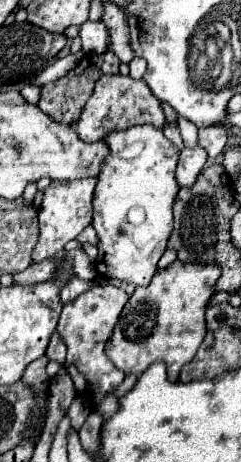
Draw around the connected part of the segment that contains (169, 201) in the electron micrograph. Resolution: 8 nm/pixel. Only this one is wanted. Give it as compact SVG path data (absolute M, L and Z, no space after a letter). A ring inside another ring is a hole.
M133 125L117 133L107 133L103 141L109 145L109 157L105 157L101 165L93 195L93 227L99 237L99 255L95 259L95 267L99 265L97 273L101 277L115 277L133 285L149 285L173 229L171 207L179 191L179 183L175 179L179 149L169 139L165 139L163 131L155 125ZM133 211L139 211L139 215L131 217Z

